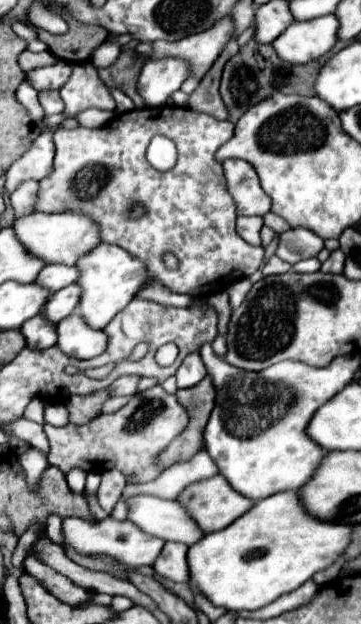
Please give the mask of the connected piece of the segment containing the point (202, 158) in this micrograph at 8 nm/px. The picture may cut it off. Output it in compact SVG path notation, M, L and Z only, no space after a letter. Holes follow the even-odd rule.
M161 105L133 109L115 117L111 125L99 129L63 129L55 131L55 167L49 177L39 181L39 195L33 203L35 213L83 213L89 219L95 219L99 225L101 241L119 245L127 249L133 257L141 259L149 273L155 275L165 287L175 293L185 293L193 297L207 297L217 291L225 291L233 281L249 277L263 263L263 247L245 243L235 231L235 203L225 189L225 177L221 165L215 161L215 151L233 137L233 123L219 121L211 115L197 113L191 109ZM155 135L165 135L177 145L177 165L169 171L157 171L145 159L149 141ZM133 201L141 201L147 207L147 213L141 219L129 219L129 207ZM165 251L175 253L179 267L175 271L165 269L161 255Z

